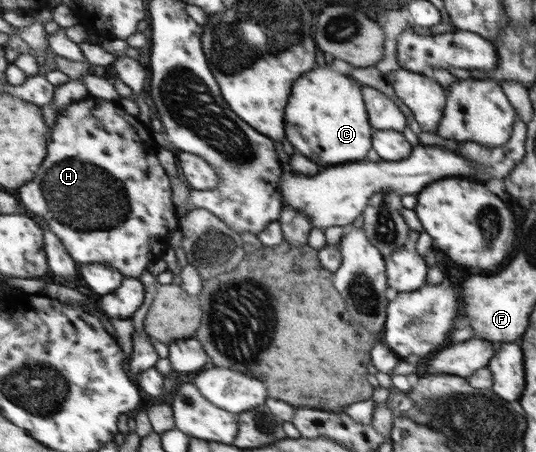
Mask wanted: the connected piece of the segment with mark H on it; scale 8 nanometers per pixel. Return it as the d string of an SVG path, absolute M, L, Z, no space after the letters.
M89 95L82 100L74 101L55 117L52 138L49 142L48 157L46 157L34 180L18 190L20 201L30 212L34 212L36 216L42 216L50 224L50 228L58 234L58 238L62 238L64 246L70 250L70 254L74 256L76 262L80 262L80 264L112 266L120 270L124 276L140 278L142 274L149 270L153 263L162 259L164 254L166 254L166 250L170 248L172 234L180 230L180 218L176 205L173 202L172 183L170 178L168 178L168 174L166 174L166 170L164 170L164 166L160 164L156 148L152 144L156 144L156 140L152 138L149 127L136 120L136 116L131 116L124 112L118 101L107 101L106 99Z

